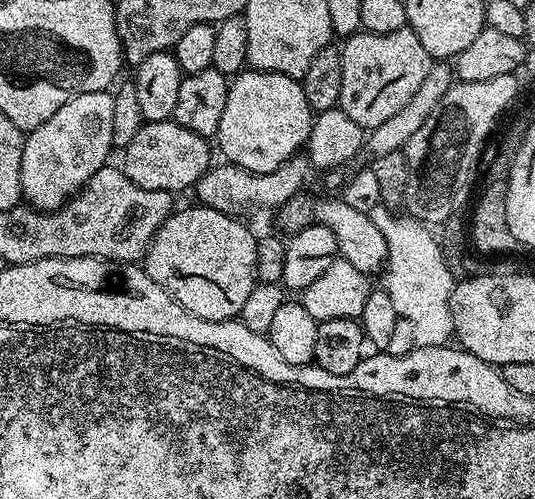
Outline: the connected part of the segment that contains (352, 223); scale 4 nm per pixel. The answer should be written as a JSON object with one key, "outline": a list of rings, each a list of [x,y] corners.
{"outline":[[[302,191],[296,194],[277,209],[279,221],[287,228],[287,231],[304,229],[310,225],[325,227],[337,239],[339,257],[342,260],[353,263],[353,267],[357,267],[357,271],[362,273],[374,275],[377,272],[378,274],[387,264],[387,244],[381,231],[377,231],[377,225],[373,223],[371,214],[349,207],[349,203],[345,203],[335,195],[310,197],[307,193]]]}

